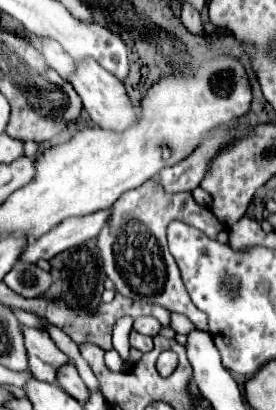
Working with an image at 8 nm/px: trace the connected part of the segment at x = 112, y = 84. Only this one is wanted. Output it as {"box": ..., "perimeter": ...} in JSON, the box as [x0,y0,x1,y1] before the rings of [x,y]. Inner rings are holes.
{"box":[70,59,136,129],"perimeter":[[[82,59],[74,63],[74,71],[70,73],[70,83],[76,89],[76,93],[80,95],[84,109],[88,111],[90,119],[94,123],[98,123],[104,129],[126,129],[128,125],[132,125],[136,121],[136,113],[134,107],[126,95],[124,85],[120,83],[118,77],[114,77],[112,73],[108,73],[106,69],[102,69],[96,61],[92,59]]]}

